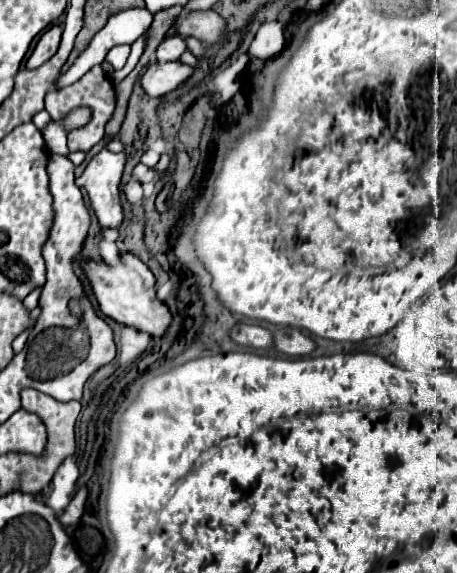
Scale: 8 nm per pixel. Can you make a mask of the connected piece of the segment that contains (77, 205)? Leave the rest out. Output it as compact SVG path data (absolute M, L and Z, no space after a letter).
M50 154L48 162L48 176L50 176L50 194L54 198L54 226L50 230L50 238L44 246L44 260L48 268L48 280L42 288L42 296L38 302L38 315L32 330L45 330L52 326L71 328L74 317L68 312L68 302L76 296L84 296L84 286L74 272L74 262L80 258L84 250L88 230L90 230L90 214L84 206L80 188L74 184L74 164L58 154Z

